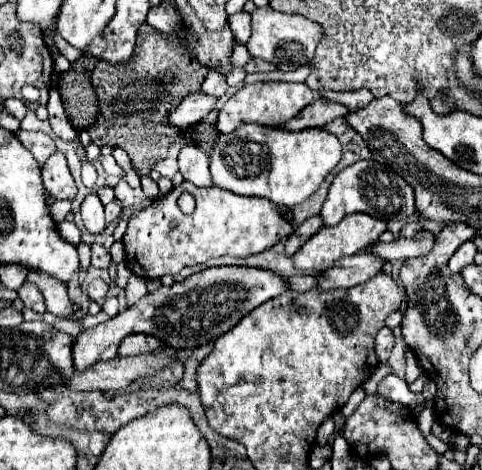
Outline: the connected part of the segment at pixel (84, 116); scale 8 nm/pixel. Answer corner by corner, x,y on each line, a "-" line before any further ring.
83,55
71,63
71,69
61,75
59,93
73,129
83,131
97,121
99,105
91,85
91,71
97,65
93,55

